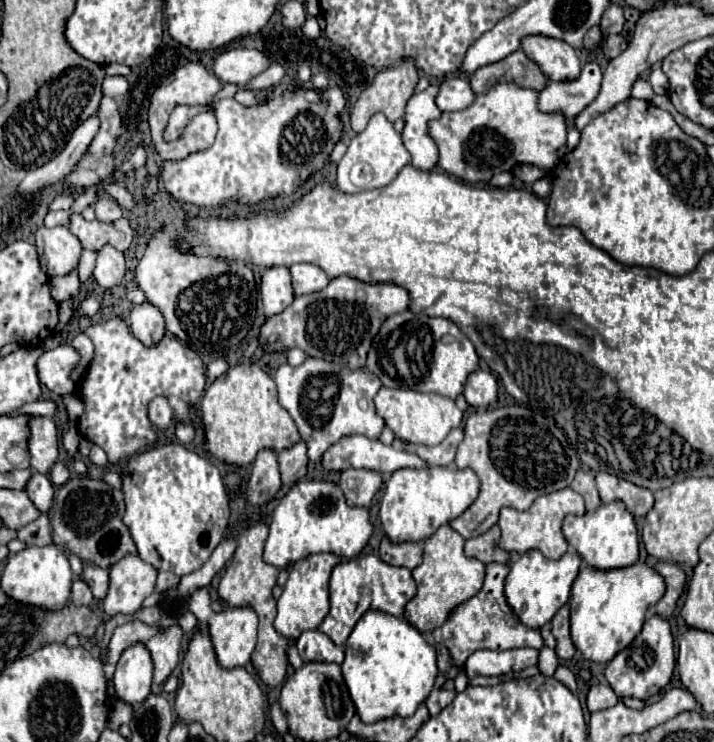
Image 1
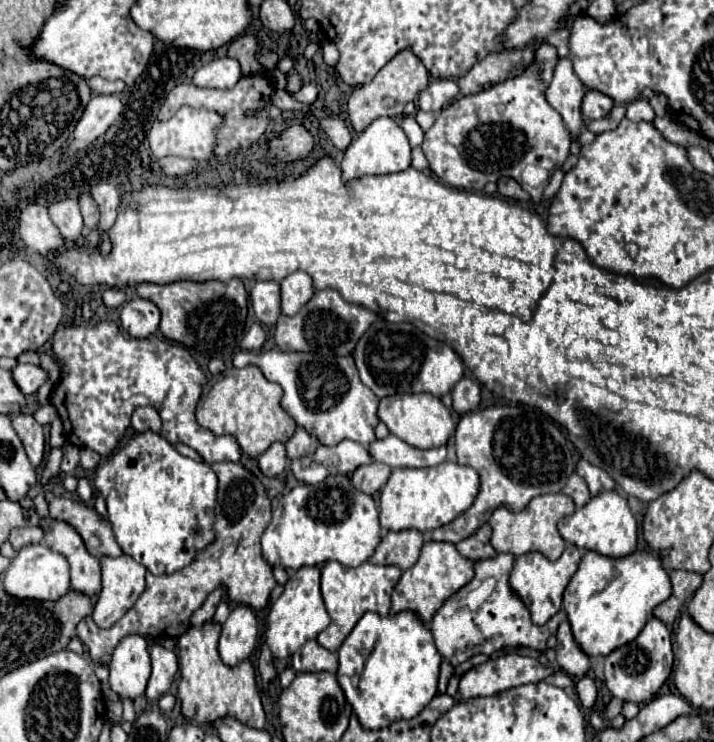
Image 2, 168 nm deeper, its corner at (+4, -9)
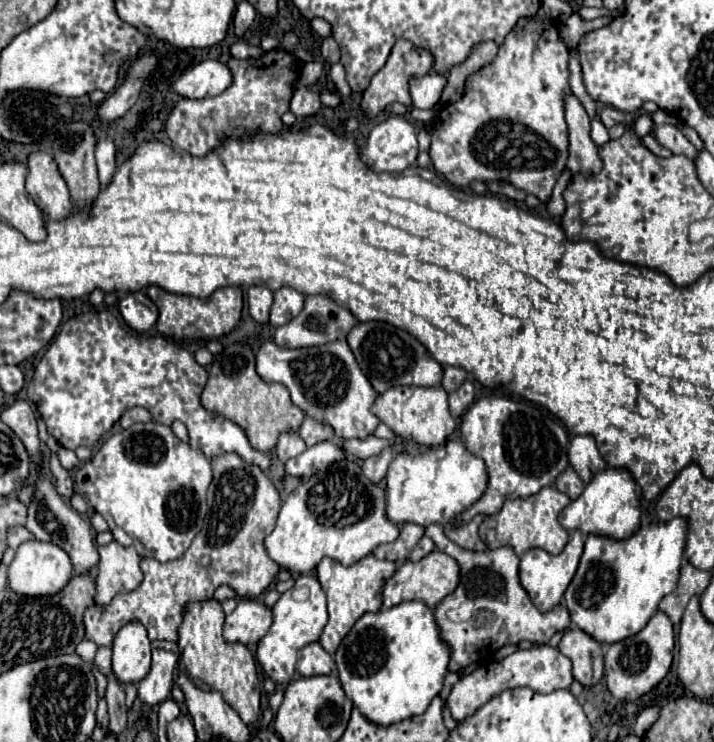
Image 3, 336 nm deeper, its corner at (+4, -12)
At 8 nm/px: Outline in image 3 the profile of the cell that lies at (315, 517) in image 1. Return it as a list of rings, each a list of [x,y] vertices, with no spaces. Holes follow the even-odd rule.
[[[341,460],[339,464],[329,466],[329,470],[319,470],[311,478],[303,478],[301,484],[287,496],[287,500],[281,506],[275,530],[265,538],[265,548],[269,558],[273,558],[279,566],[287,568],[295,574],[307,574],[313,572],[315,566],[323,556],[329,556],[343,566],[351,566],[363,556],[371,554],[379,544],[391,542],[399,536],[399,526],[393,524],[385,514],[385,488],[371,482],[359,462],[353,460]]]

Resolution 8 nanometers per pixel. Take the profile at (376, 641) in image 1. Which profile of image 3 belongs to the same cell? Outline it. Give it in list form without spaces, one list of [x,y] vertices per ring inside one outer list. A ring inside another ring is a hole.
[[[419,600],[363,614],[335,652],[343,690],[371,722],[381,726],[423,714],[443,688],[449,660],[451,648],[441,638],[433,608]]]

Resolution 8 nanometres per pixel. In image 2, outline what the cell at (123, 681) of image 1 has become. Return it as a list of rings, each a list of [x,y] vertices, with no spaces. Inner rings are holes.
[[[127,635],[119,641],[111,659],[109,687],[121,699],[137,699],[145,693],[151,677],[147,641],[141,635]]]

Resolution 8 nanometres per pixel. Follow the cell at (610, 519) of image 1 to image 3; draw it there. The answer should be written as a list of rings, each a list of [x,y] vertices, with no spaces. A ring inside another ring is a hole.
[[[605,468],[593,474],[583,494],[563,508],[559,514],[559,522],[565,530],[581,530],[587,532],[611,532],[611,536],[631,536],[635,528],[639,528],[639,496],[637,484],[629,470],[625,468]]]

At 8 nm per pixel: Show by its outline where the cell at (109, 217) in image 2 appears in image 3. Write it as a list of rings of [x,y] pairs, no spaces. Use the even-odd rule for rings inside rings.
[[[103,138],[97,142],[97,168],[99,168],[101,188],[105,188],[113,178],[115,154],[117,154],[117,148],[115,148],[111,138]]]

